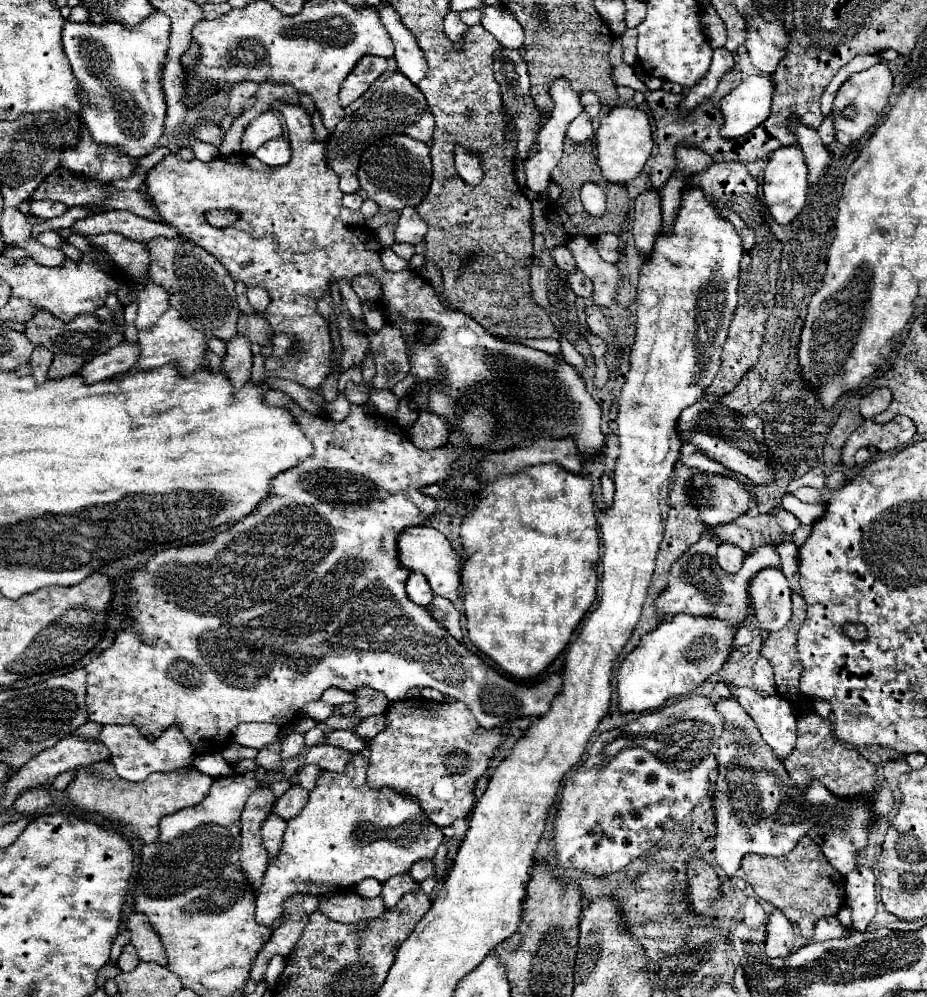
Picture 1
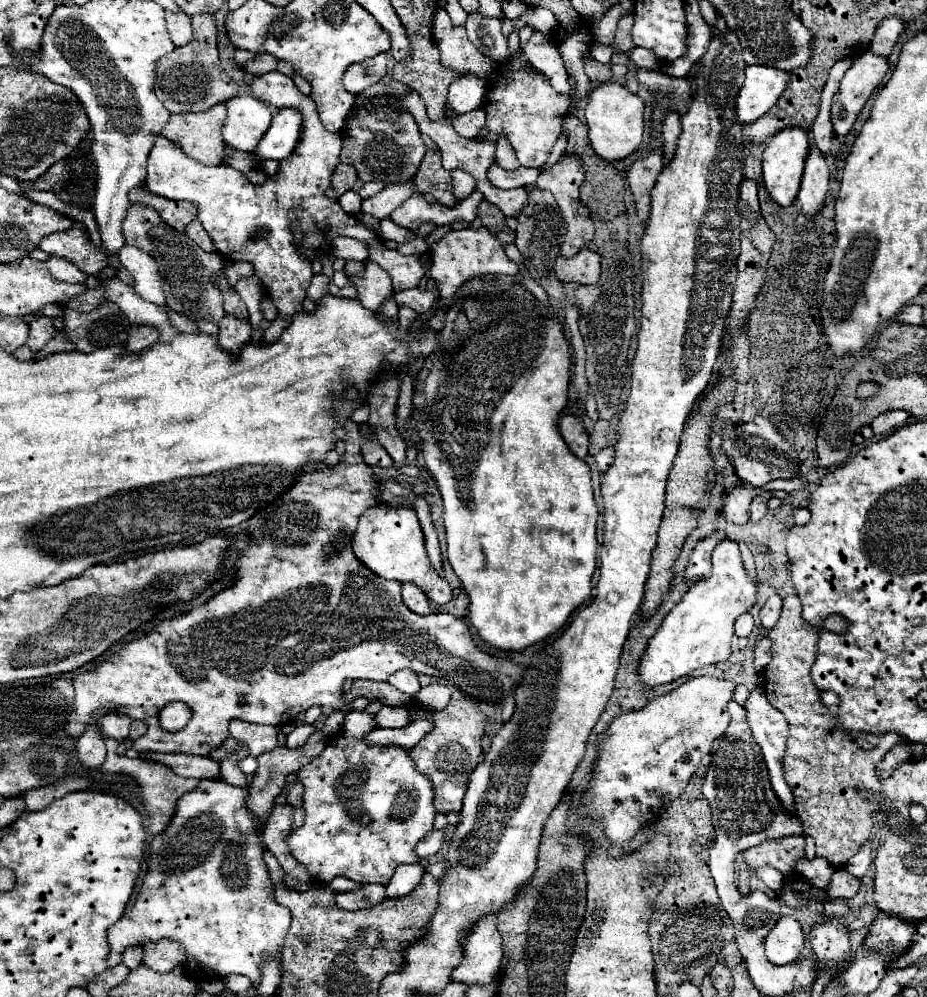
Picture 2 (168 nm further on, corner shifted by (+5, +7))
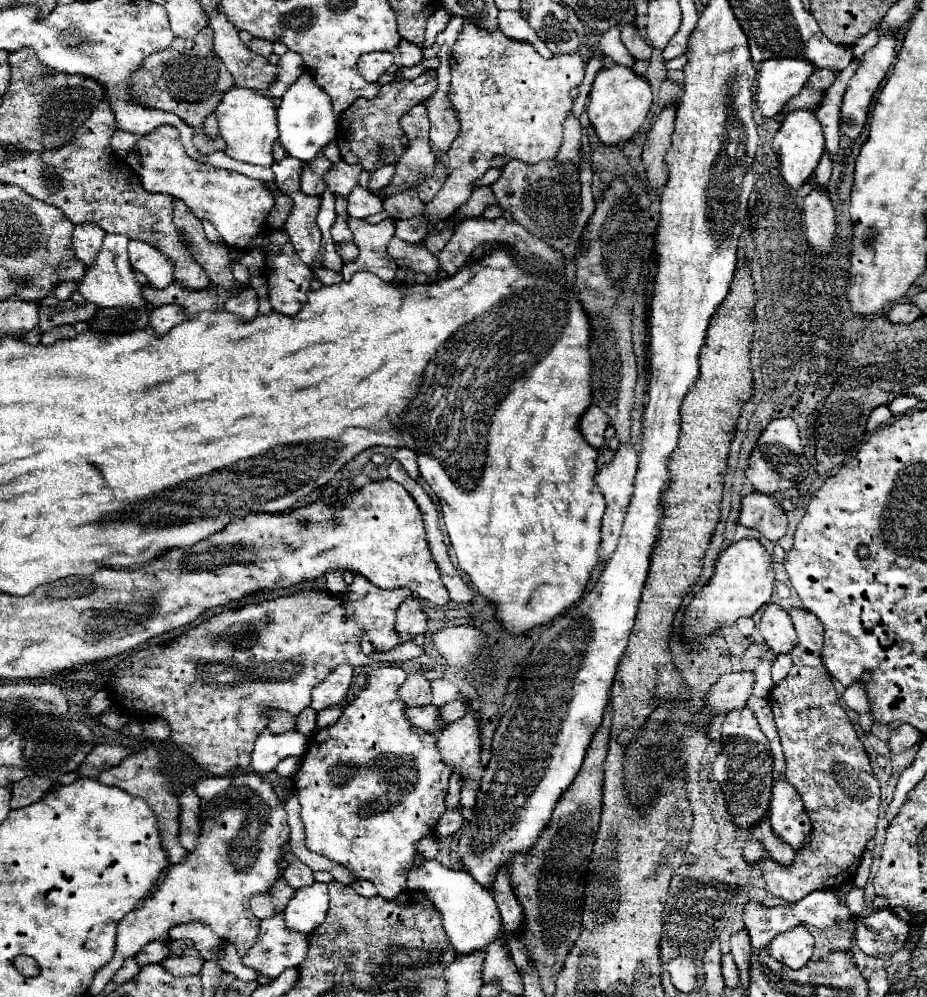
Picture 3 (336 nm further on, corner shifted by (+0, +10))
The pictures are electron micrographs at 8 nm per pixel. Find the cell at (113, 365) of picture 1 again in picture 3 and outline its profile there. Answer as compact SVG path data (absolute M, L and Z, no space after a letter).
M158 306L158 308L150 310L150 324L148 326L154 330L156 336L164 336L184 320L186 320L186 316L180 306Z

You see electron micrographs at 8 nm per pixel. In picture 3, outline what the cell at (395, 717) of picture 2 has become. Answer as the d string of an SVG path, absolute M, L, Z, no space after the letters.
M422 706L422 708L406 708L404 716L408 718L408 722L416 728L422 728L426 732L440 732L440 724L438 724L438 708L436 706Z

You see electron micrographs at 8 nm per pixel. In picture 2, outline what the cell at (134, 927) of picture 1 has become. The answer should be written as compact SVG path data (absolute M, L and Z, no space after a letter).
M169 939L169 943L161 943L161 941L151 943L151 945L145 945L143 949L145 949L143 963L157 973L169 973L175 967L187 963L187 955L185 955L183 945L173 939Z

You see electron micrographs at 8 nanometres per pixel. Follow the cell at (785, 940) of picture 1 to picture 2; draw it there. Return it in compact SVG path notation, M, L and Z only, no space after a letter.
M781 917L765 939L765 955L773 965L787 965L799 959L803 943L801 925L793 917Z

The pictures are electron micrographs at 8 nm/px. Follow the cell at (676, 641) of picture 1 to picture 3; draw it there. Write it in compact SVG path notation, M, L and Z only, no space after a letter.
M738 540L730 544L716 560L714 576L700 588L700 592L686 606L682 620L682 648L686 656L698 654L702 642L714 636L722 626L734 626L740 616L752 616L760 606L770 602L774 590L772 558L758 540Z

